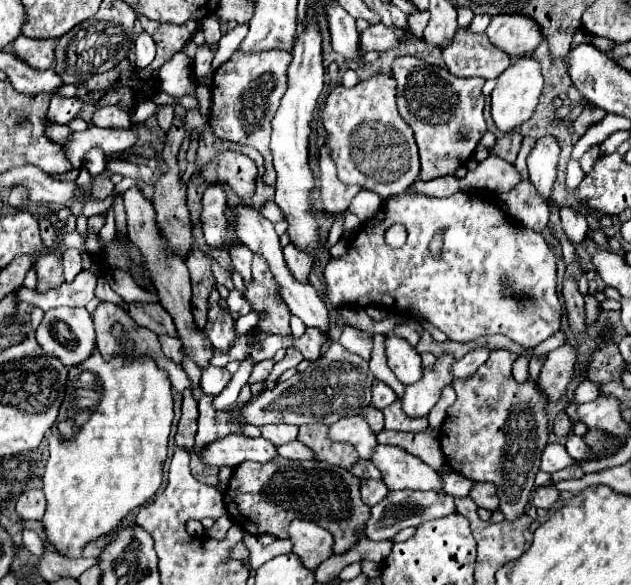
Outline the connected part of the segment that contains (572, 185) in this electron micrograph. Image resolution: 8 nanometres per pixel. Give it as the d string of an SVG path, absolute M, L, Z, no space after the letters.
M570 160L568 162L568 174L566 174L566 186L570 190L576 190L576 186L582 182L584 176L586 174L584 174L584 170L580 166L580 160Z

